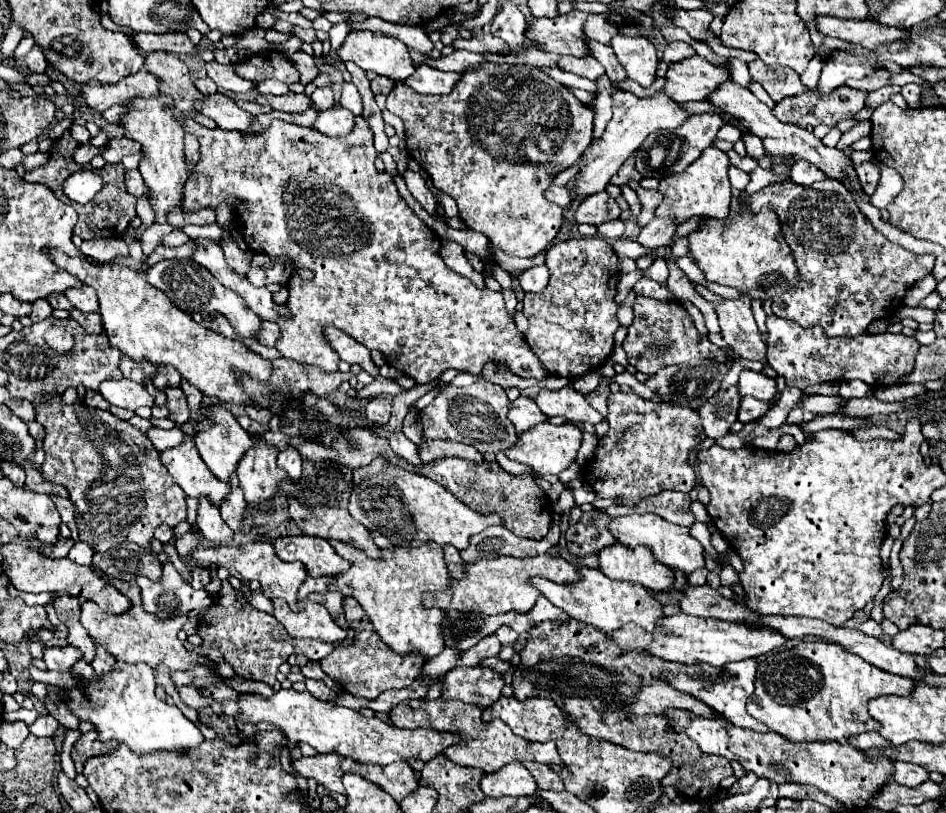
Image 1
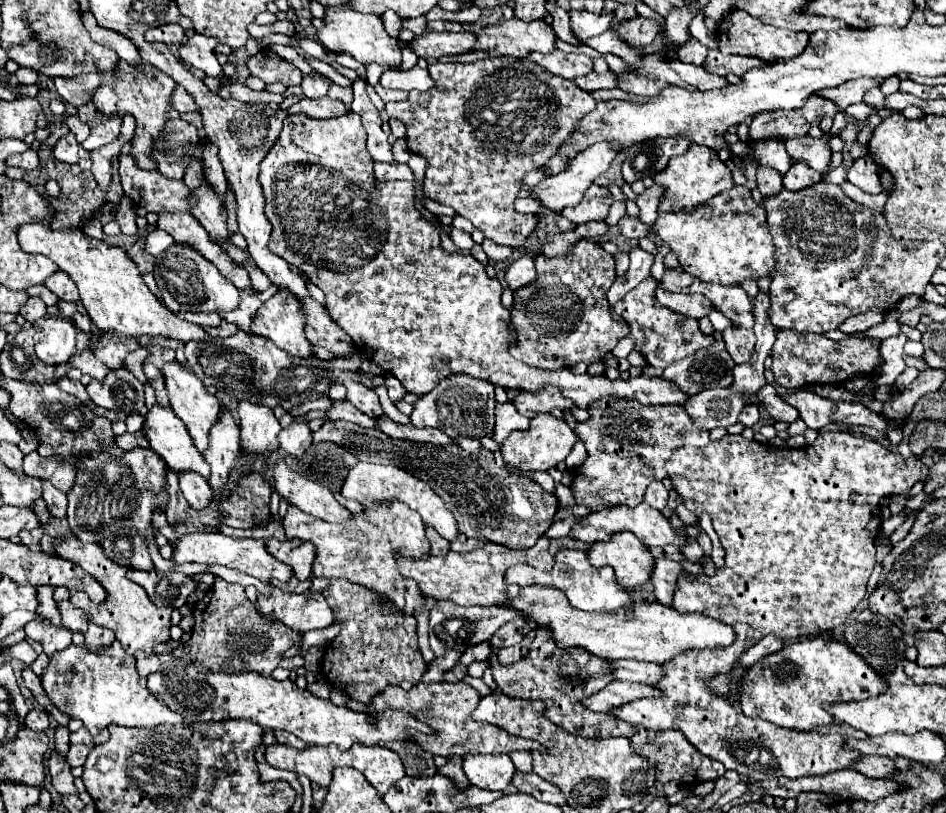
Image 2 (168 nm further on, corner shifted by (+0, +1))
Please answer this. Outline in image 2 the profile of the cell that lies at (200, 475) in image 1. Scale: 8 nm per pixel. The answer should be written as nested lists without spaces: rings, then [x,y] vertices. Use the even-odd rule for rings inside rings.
[[[155,405],[145,417],[149,447],[169,465],[173,473],[195,471],[205,479],[211,477],[207,461],[199,455],[199,451],[195,451],[195,445],[187,435],[187,427],[171,409]]]

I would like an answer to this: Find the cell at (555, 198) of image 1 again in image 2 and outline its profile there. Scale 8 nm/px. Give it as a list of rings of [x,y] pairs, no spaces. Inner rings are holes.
[[[525,195],[525,197],[519,197],[515,201],[515,209],[523,211],[523,213],[543,213],[545,205],[539,199],[533,199],[531,195]]]

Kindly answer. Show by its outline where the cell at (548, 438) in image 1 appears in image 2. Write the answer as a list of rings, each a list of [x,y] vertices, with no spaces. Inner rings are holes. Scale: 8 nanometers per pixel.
[[[537,415],[531,419],[527,431],[513,431],[503,441],[501,455],[509,465],[519,467],[523,471],[549,471],[551,467],[557,467],[557,463],[565,461],[565,457],[571,453],[575,443],[577,443],[577,435],[567,425],[565,419],[557,419],[553,415]]]

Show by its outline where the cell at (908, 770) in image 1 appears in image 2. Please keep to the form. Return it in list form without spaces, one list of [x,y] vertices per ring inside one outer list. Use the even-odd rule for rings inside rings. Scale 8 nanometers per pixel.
[[[861,757],[861,761],[855,763],[855,769],[873,779],[883,779],[897,771],[895,761],[889,761],[887,757]]]

